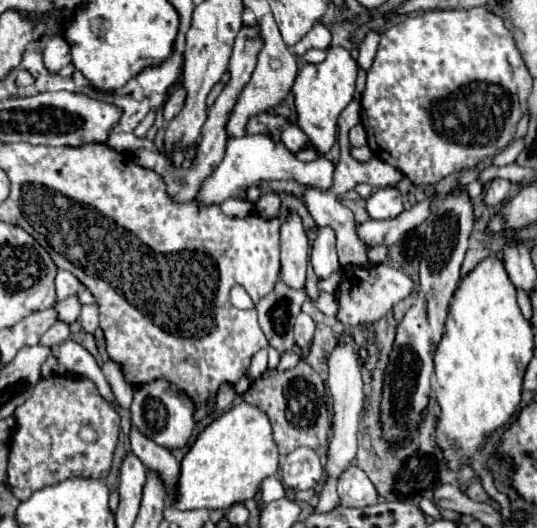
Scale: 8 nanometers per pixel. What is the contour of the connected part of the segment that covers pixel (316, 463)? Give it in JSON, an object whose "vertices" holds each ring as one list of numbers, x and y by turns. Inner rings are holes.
{"vertices":[[299,447,293,453,289,453,281,465,281,481,283,485,295,489,295,491,305,491,313,489,319,485,323,477,323,467,317,457,317,453,309,447]]}

